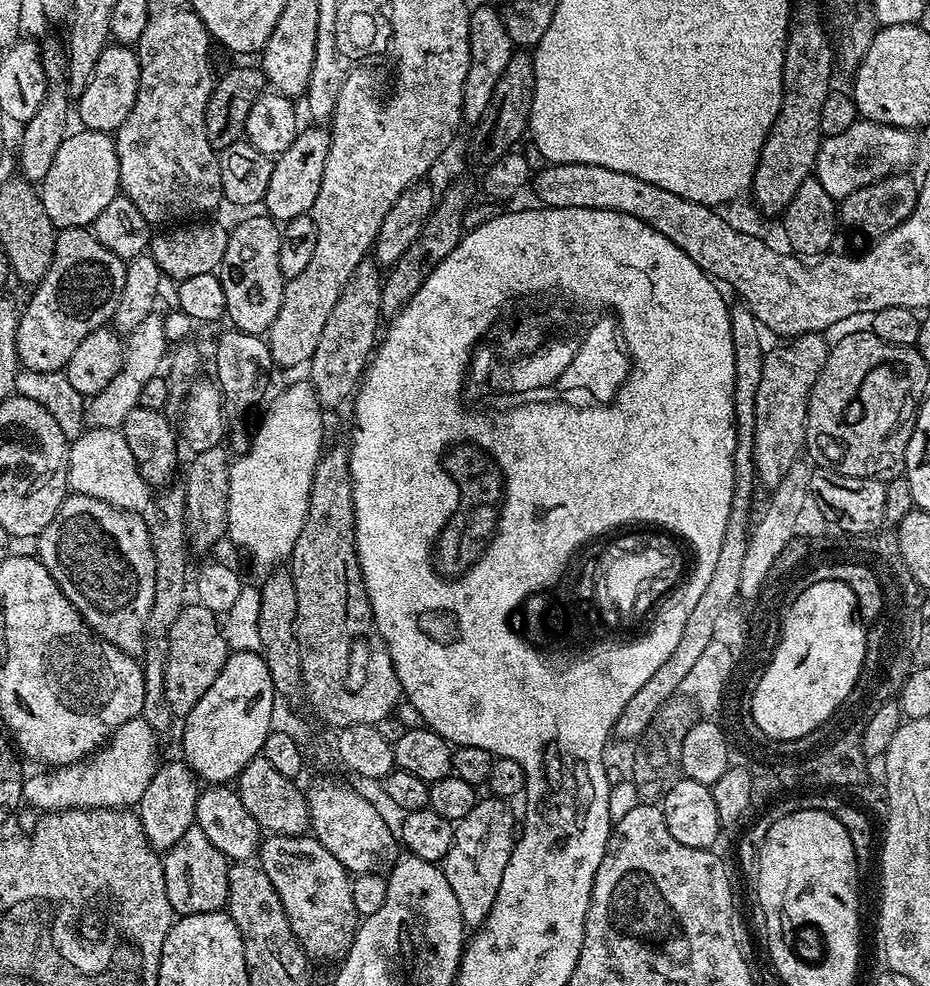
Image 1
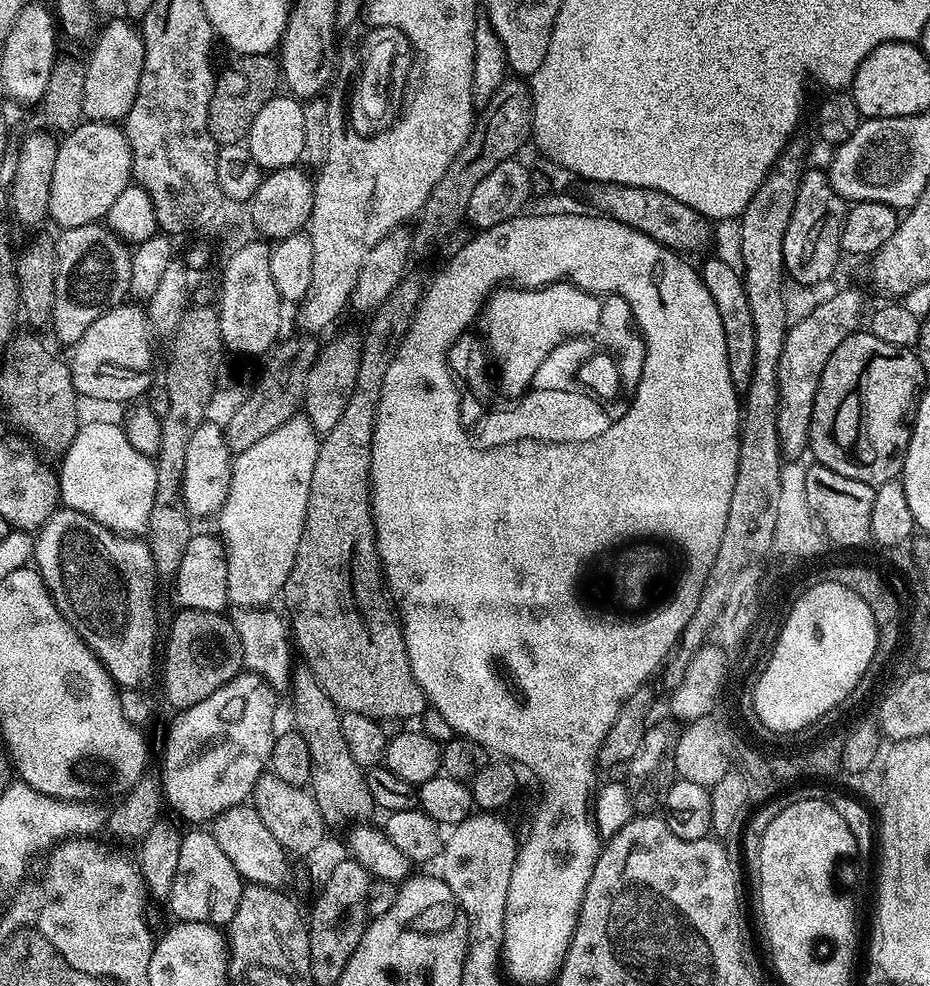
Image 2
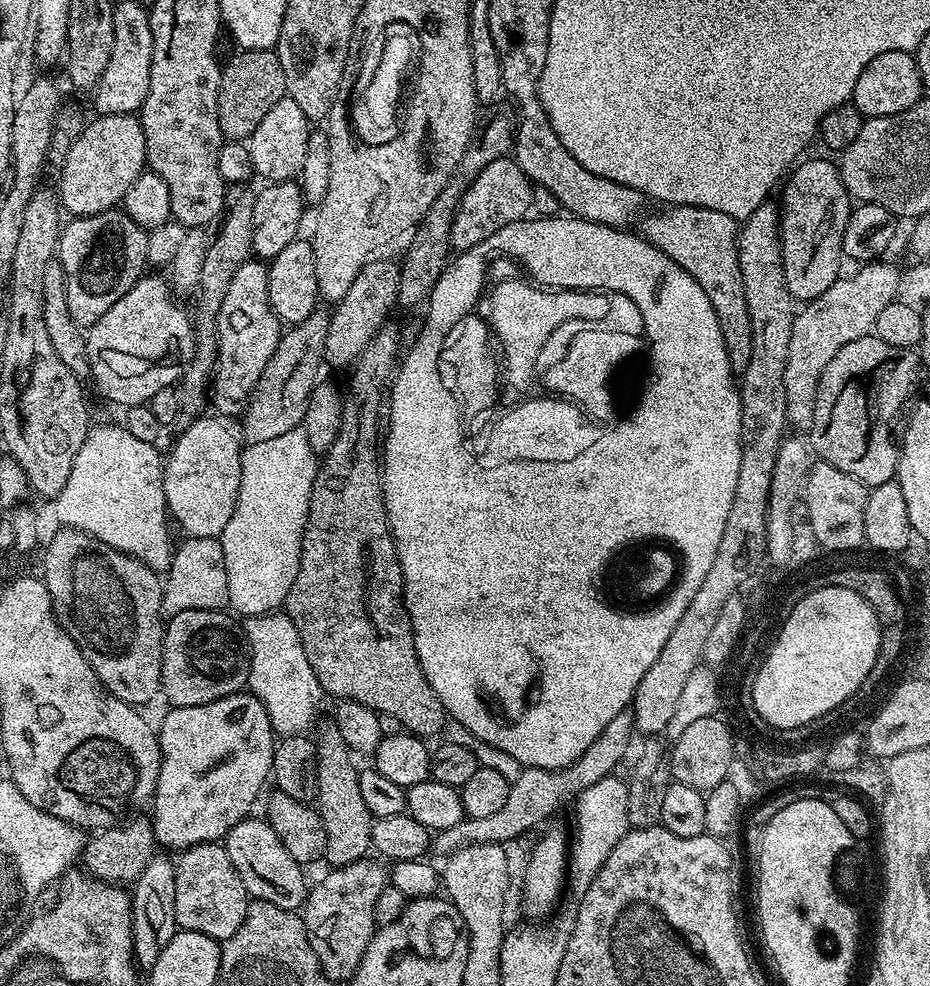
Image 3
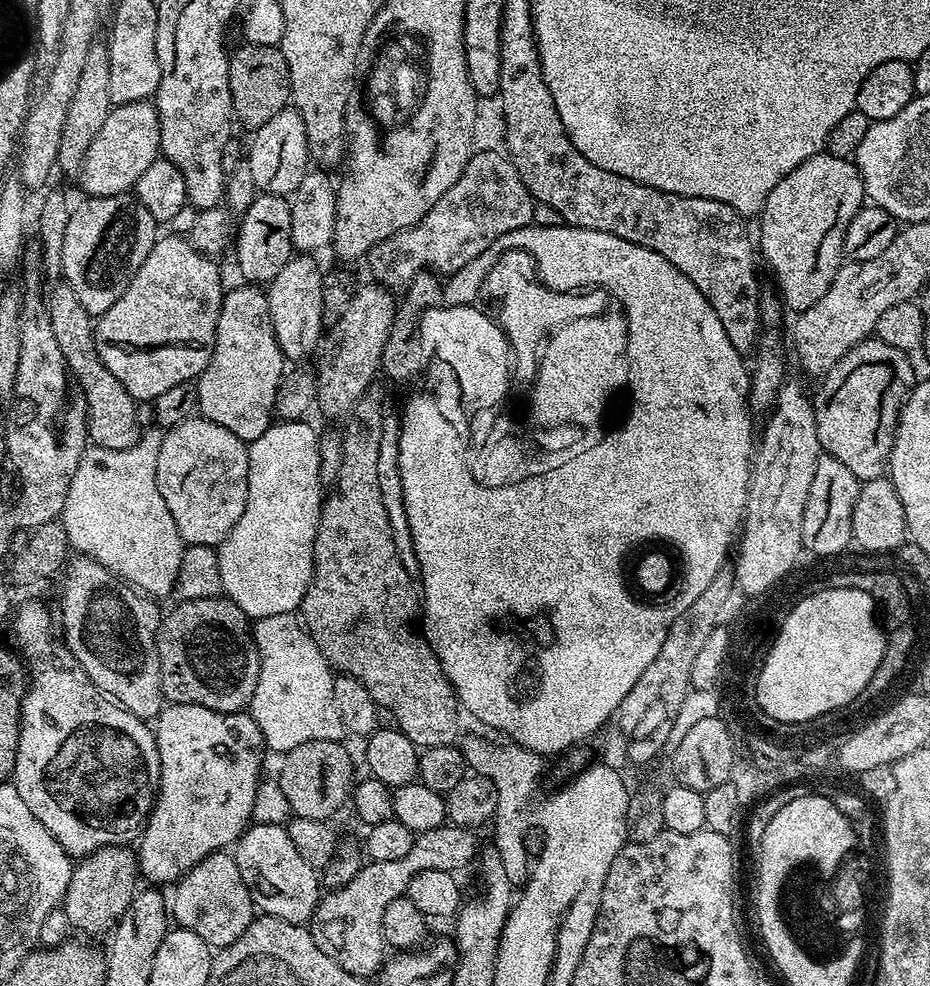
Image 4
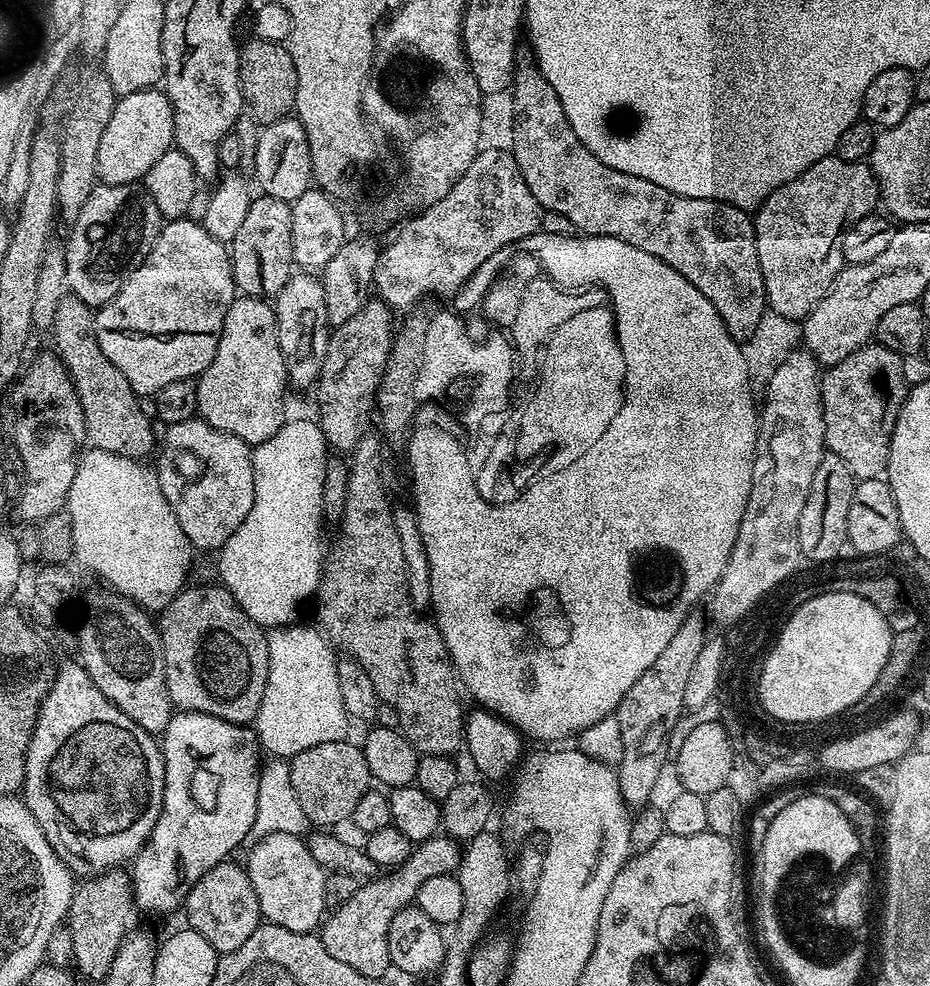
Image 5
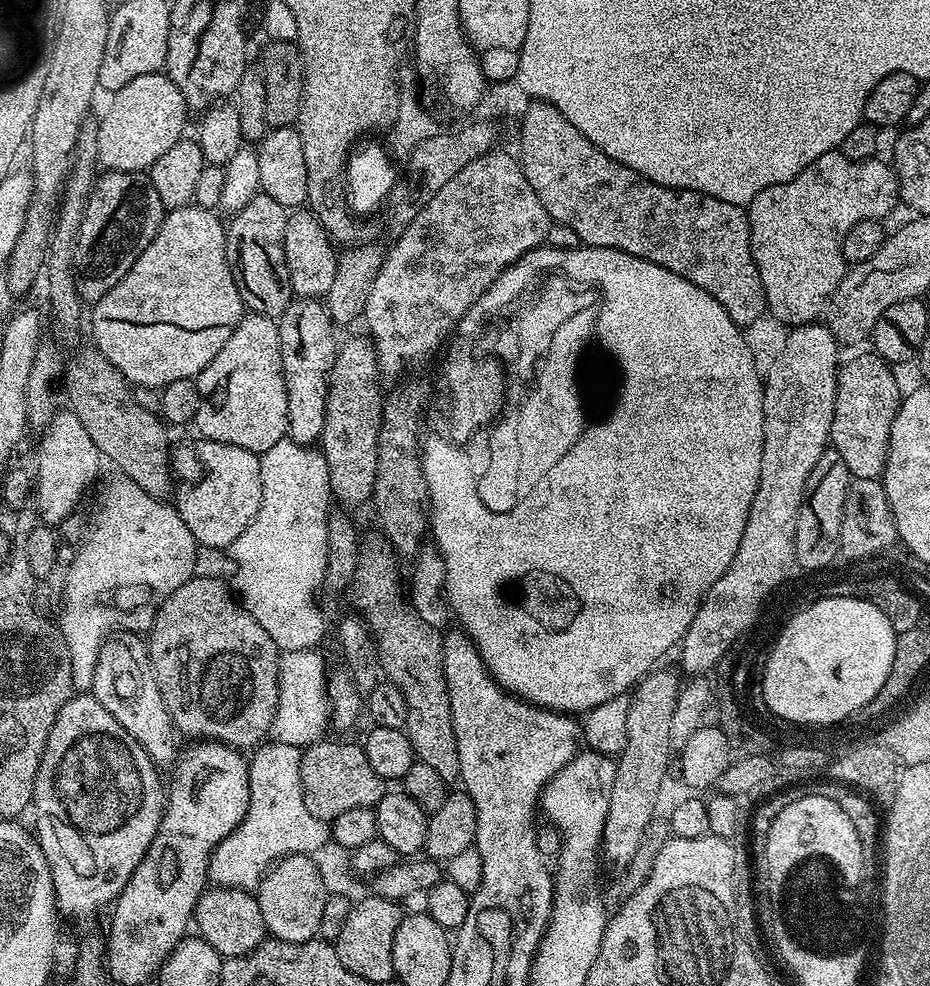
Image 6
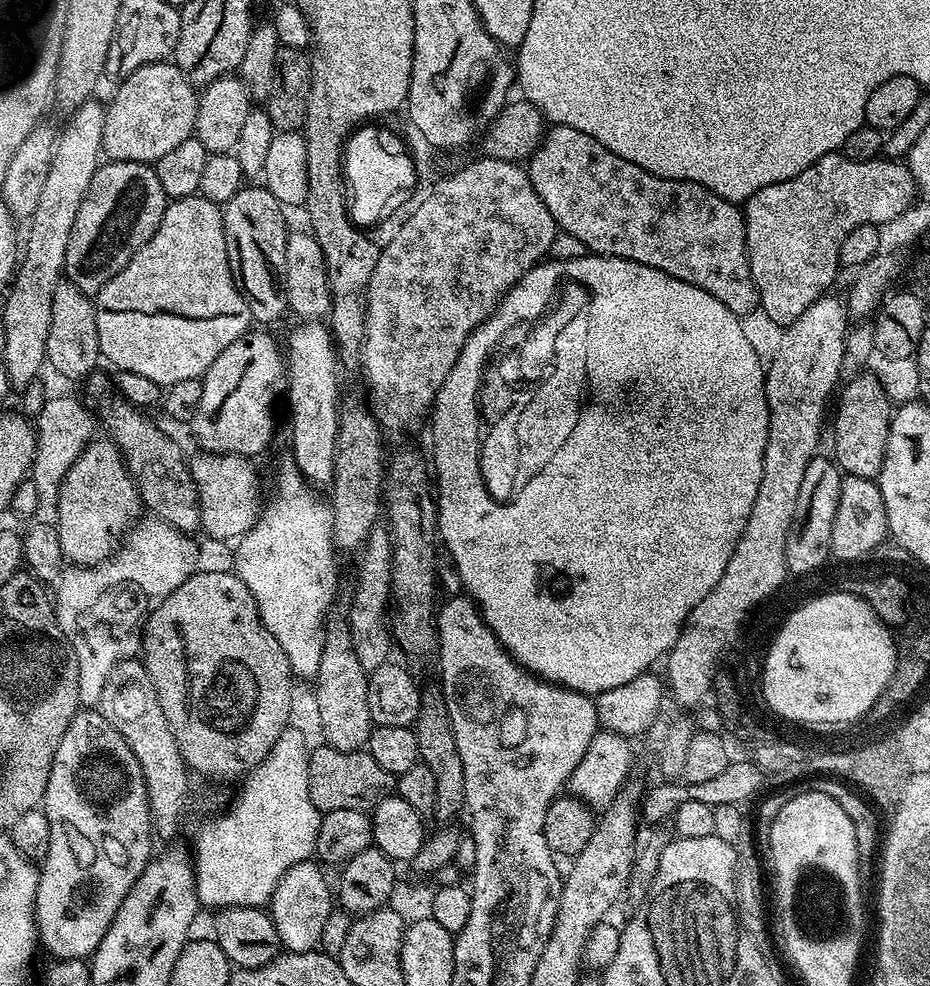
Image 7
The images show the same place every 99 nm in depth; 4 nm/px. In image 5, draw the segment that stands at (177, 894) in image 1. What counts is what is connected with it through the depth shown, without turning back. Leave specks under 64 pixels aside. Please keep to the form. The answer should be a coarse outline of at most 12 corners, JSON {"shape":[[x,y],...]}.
{"shape":[[214,866],[182,905],[217,954],[262,917],[247,867]]}

